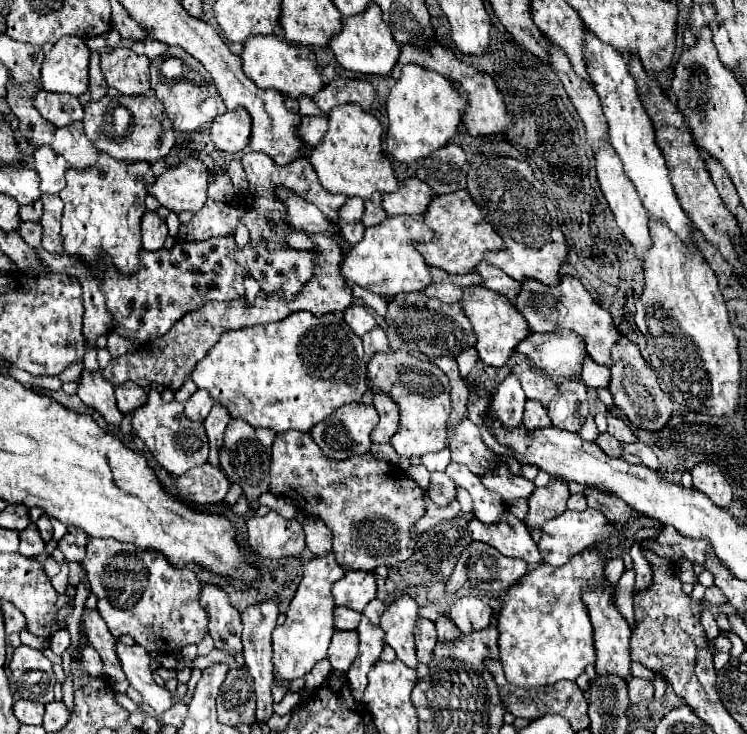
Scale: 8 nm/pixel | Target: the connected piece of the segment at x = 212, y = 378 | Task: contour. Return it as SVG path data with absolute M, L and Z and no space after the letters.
M295 311L277 323L227 331L197 363L191 379L199 389L209 391L215 403L227 407L231 417L243 419L251 427L265 427L275 433L289 429L309 433L315 423L321 423L327 415L347 403L361 401L369 391L361 337L347 327L341 313L315 317L309 311Z

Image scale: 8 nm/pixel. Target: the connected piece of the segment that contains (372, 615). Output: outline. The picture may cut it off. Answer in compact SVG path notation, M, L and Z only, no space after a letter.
M373 599L373 601L369 601L369 605L363 609L363 615L365 615L367 619L371 619L371 623L379 625L379 619L381 619L383 611L385 611L385 605L383 605L383 601L379 601L379 599Z

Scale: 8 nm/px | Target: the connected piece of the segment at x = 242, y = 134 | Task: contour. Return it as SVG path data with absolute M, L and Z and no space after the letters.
M245 109L227 111L211 123L211 141L229 153L243 151L249 145L251 115Z

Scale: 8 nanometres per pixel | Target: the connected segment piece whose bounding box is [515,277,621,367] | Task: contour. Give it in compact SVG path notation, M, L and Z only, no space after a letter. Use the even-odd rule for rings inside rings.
M563 277L559 287L545 287L543 283L531 283L531 279L527 279L525 283L521 283L521 293L517 297L515 307L523 313L531 331L537 333L549 333L559 329L575 331L585 339L589 357L599 365L611 367L613 359L609 351L621 339L621 333L617 331L611 313L593 301L593 297L587 293L587 289L581 285L579 279Z

